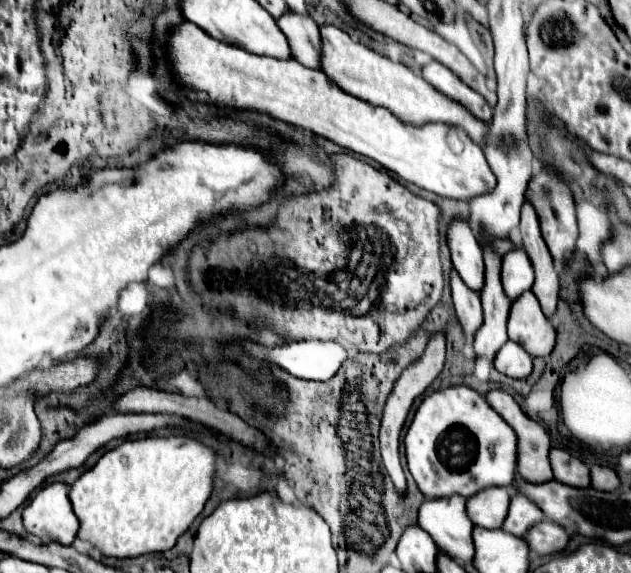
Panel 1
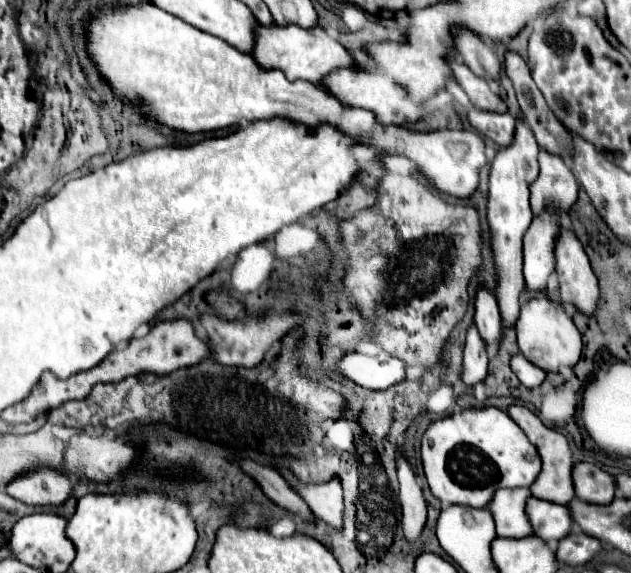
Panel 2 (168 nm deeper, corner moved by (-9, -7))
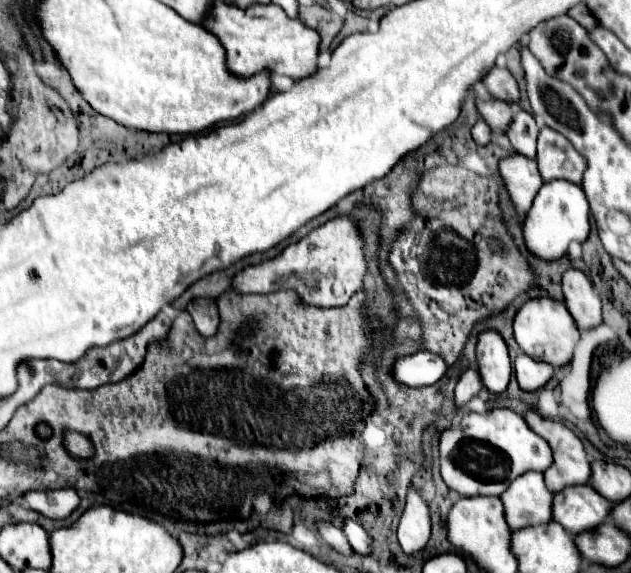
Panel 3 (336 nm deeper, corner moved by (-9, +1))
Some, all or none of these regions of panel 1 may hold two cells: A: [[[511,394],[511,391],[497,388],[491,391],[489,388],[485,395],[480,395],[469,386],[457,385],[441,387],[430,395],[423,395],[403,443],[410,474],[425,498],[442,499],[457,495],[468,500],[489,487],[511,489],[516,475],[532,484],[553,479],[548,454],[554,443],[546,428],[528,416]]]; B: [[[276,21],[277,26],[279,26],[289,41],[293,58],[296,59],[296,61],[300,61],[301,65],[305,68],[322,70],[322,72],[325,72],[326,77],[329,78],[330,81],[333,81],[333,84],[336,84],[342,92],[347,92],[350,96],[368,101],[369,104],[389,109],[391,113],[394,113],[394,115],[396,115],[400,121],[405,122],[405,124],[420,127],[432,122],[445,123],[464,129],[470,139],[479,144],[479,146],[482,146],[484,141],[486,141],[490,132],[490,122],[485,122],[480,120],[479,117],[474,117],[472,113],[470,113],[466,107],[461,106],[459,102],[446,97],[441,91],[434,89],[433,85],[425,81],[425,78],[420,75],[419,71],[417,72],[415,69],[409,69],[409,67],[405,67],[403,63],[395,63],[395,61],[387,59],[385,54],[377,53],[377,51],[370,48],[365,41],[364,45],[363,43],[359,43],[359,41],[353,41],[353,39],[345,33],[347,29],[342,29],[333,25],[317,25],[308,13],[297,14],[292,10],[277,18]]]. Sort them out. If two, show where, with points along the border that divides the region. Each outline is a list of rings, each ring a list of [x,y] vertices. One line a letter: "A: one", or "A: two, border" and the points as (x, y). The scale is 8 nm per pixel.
A: two, border (485, 395), (484, 399), (486, 402), (504, 420), (516, 436), (515, 472), (517, 474)
B: two, border (320, 26), (321, 48), (321, 69)

